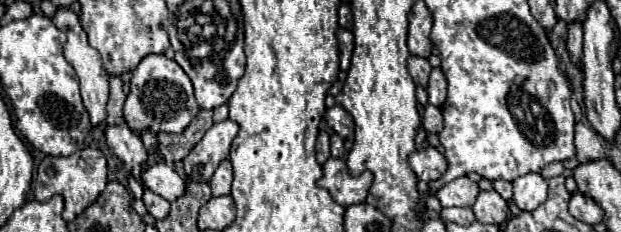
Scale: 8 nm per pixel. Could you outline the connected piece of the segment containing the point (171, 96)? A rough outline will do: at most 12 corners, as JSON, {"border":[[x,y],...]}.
{"border":[[165,55],[135,67],[123,117],[141,133],[181,133],[199,105]]}

